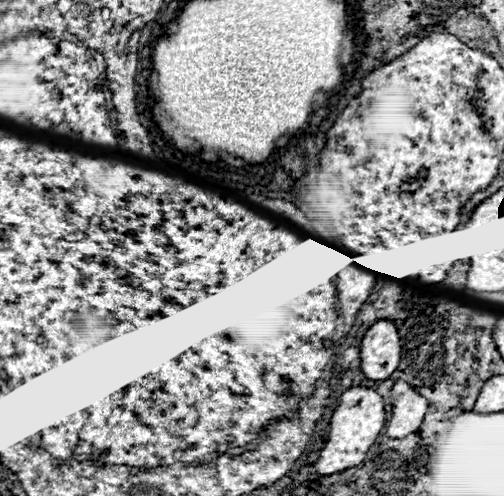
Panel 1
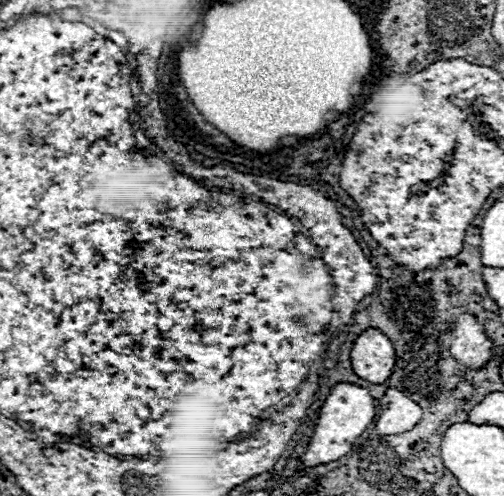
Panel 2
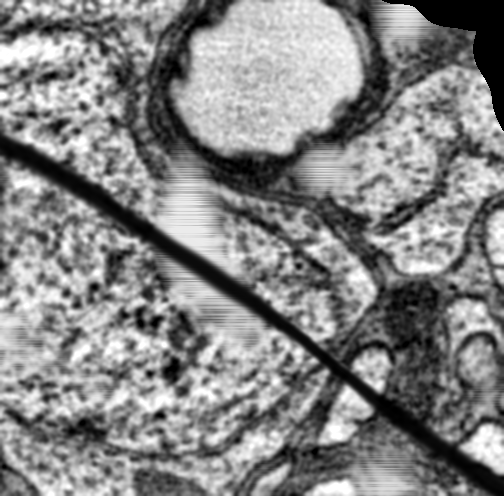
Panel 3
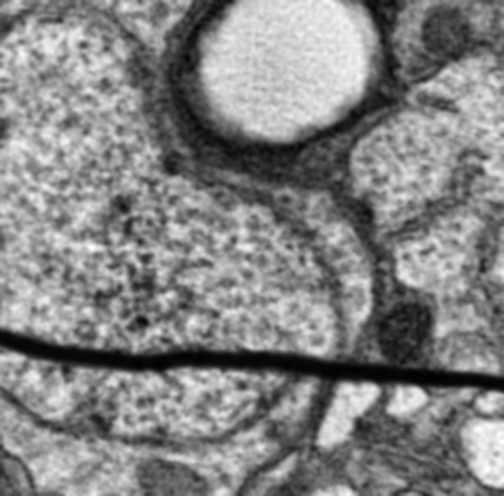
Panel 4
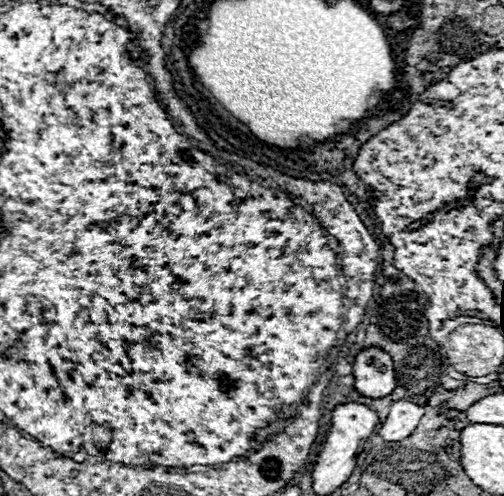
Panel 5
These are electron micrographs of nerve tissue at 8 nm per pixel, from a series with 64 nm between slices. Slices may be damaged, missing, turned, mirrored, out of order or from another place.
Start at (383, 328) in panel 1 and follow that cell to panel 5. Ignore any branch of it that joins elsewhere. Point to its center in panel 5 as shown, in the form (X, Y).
(373, 370)

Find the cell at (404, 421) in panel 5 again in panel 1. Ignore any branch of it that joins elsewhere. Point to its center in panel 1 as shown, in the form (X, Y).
(408, 411)

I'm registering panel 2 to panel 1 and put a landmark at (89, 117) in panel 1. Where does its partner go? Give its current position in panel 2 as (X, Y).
(105, 100)

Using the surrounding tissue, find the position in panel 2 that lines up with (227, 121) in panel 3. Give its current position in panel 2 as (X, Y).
(241, 106)

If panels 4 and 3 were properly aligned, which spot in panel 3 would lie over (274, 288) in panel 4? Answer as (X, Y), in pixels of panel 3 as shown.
(271, 291)

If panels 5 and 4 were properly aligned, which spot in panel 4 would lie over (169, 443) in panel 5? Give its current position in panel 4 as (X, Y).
(176, 421)

